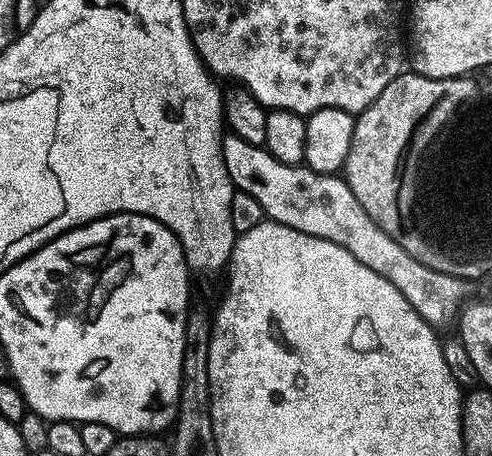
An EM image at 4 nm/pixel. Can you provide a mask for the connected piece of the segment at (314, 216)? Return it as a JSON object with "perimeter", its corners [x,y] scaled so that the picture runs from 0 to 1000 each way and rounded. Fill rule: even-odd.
{"perimeter":[[[478,296],[457,298],[451,340],[474,408],[486,421],[516,428],[516,436],[533,445],[543,482],[687,533],[687,542],[711,550],[728,577],[752,586],[752,594],[768,594],[776,612],[801,621],[801,629],[825,647],[833,673],[841,673],[841,682],[850,682],[872,713],[896,717],[907,711],[919,693],[925,697],[937,684],[939,671],[953,658],[953,618],[945,610],[882,594],[850,577],[841,559],[817,550],[817,542],[809,542],[809,533],[801,533],[801,524],[793,524],[793,515],[785,515],[785,507],[776,507],[776,498],[744,471],[736,445],[720,436],[720,419],[711,419],[697,386],[642,379],[618,362],[583,362],[557,349],[543,327],[500,314]]]}

